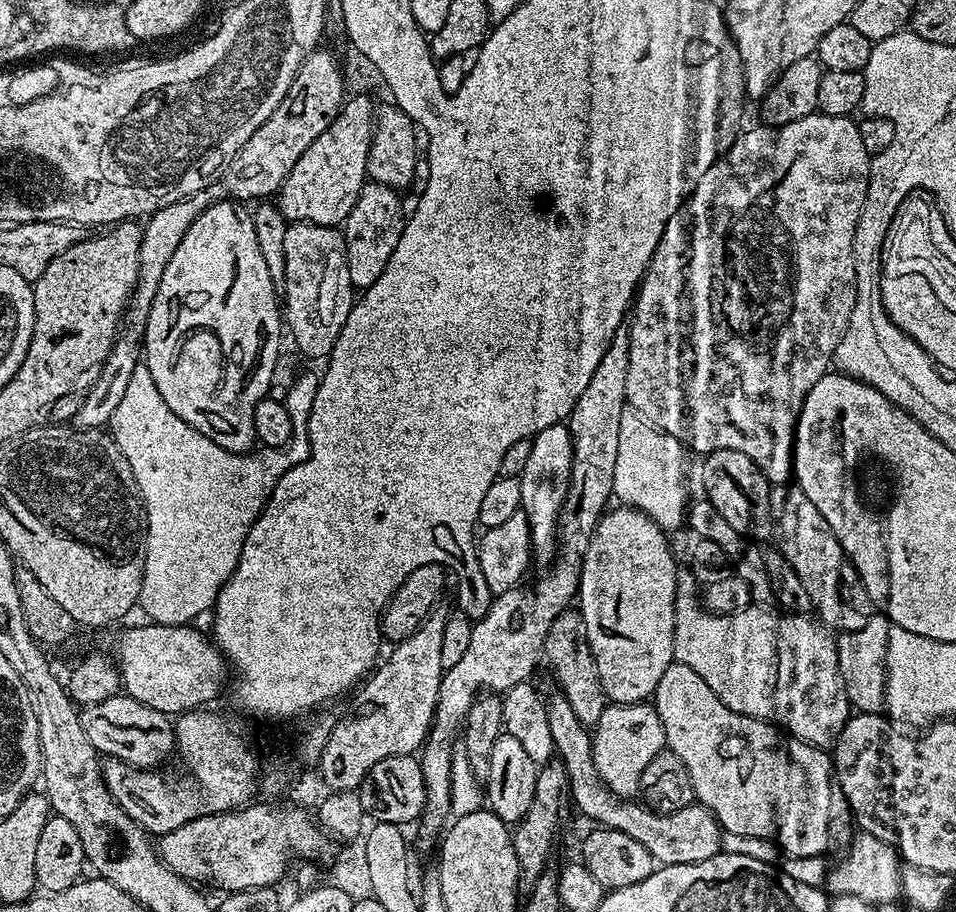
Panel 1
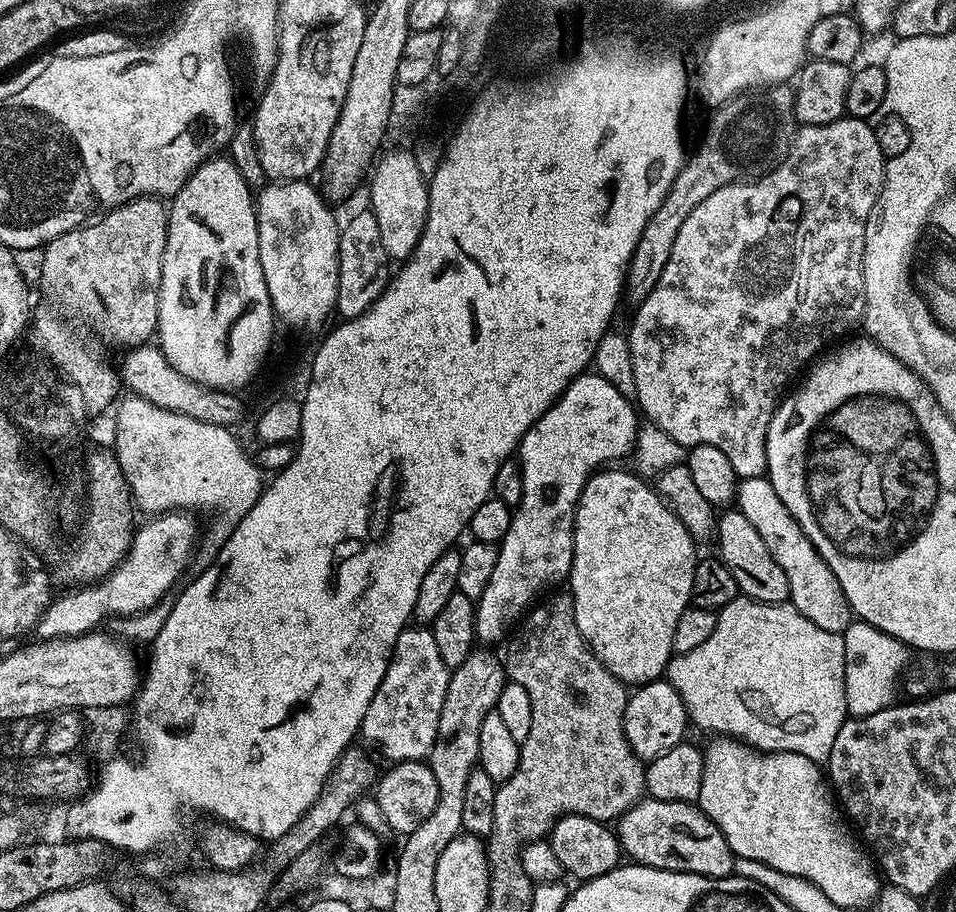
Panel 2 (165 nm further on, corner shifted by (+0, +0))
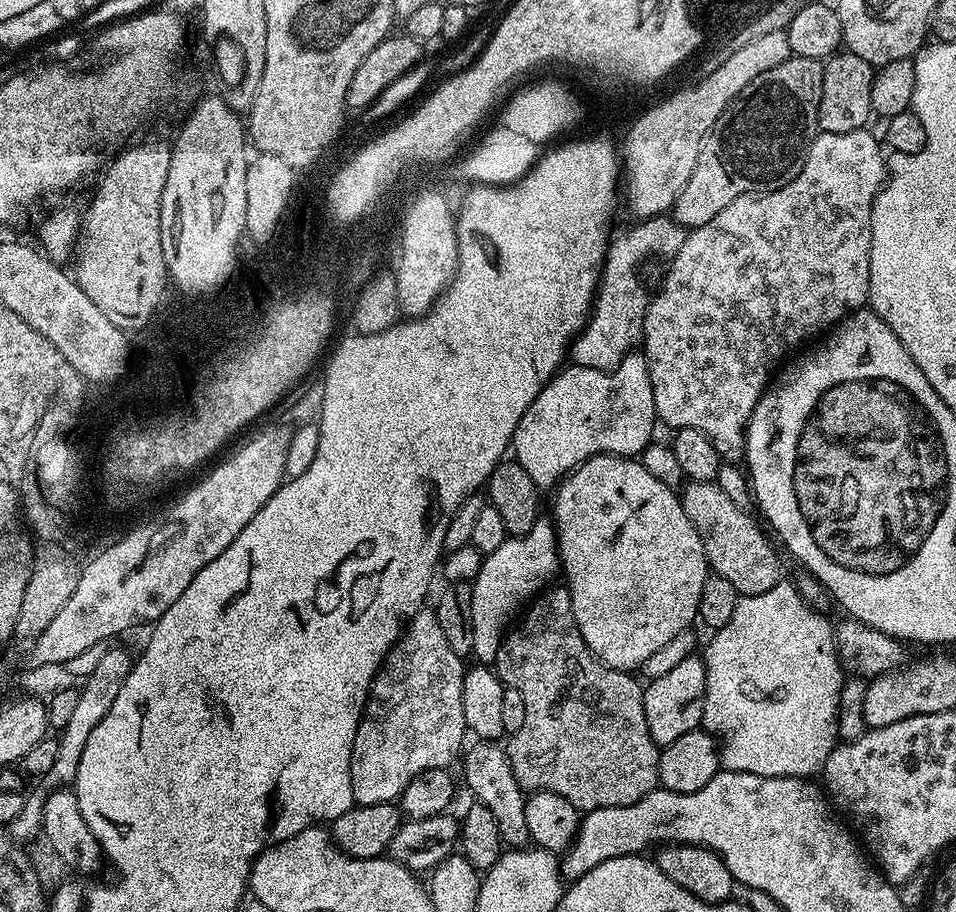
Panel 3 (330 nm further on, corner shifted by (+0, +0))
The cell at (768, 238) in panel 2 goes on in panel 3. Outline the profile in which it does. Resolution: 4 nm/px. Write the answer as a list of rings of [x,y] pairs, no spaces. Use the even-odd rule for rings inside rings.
[[[867,127],[850,130],[842,134],[833,132],[820,132],[808,151],[806,162],[798,174],[786,186],[773,192],[762,192],[751,196],[743,196],[726,210],[721,210],[702,226],[691,229],[685,235],[682,246],[671,257],[668,273],[660,284],[660,289],[648,301],[648,309],[644,315],[644,334],[642,337],[642,355],[648,363],[650,382],[654,386],[654,406],[661,425],[669,424],[672,430],[689,428],[702,430],[710,442],[714,442],[714,450],[718,450],[721,461],[740,462],[745,459],[744,438],[748,435],[748,419],[754,414],[754,406],[762,398],[764,389],[769,387],[774,373],[777,371],[776,363],[787,354],[791,348],[799,346],[803,340],[816,336],[820,331],[831,329],[839,325],[841,319],[868,304],[870,294],[870,218],[872,217],[872,204],[876,196],[886,183],[886,164],[884,156],[880,153],[882,144],[868,133]]]

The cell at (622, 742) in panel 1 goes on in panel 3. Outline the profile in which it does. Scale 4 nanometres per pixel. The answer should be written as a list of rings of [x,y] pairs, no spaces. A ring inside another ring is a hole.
[[[693,654],[678,663],[674,670],[653,679],[644,688],[644,709],[651,738],[657,745],[663,746],[674,742],[674,738],[682,738],[682,734],[701,727],[705,702],[706,670],[703,659]]]

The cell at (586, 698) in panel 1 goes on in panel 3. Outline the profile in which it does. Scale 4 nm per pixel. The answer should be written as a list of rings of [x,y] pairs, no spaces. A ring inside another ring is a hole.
[[[549,587],[527,605],[524,621],[505,635],[496,655],[496,675],[506,686],[522,694],[526,706],[522,727],[507,737],[510,769],[524,790],[562,794],[581,813],[599,808],[628,808],[659,783],[660,748],[651,738],[646,723],[644,688],[631,671],[609,668],[591,652],[576,625],[571,594],[567,587],[556,587]]]

